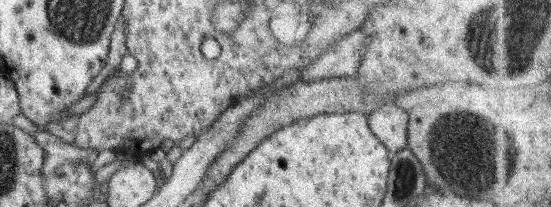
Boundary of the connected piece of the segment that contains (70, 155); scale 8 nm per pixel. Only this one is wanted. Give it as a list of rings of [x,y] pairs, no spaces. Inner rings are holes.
[[[37,130],[34,132],[34,139],[36,139],[36,143],[42,146],[46,152],[42,174],[43,179],[57,172],[60,166],[67,163],[78,165],[90,164],[98,155],[98,151],[96,150],[80,148],[63,141],[60,137],[50,132],[50,130]]]

